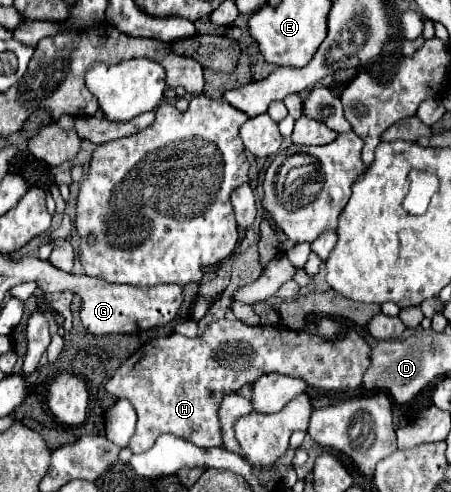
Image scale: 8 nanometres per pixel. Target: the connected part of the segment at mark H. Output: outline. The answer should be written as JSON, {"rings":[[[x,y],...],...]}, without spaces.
{"rings":[[[218,319],[212,321],[200,337],[188,339],[177,333],[158,337],[146,343],[142,349],[138,349],[130,359],[126,359],[116,373],[108,381],[108,393],[120,399],[128,399],[138,415],[136,433],[130,441],[132,453],[144,453],[154,445],[154,441],[162,433],[172,433],[176,437],[182,437],[186,441],[192,441],[200,449],[210,447],[224,447],[222,441],[222,429],[218,419],[218,405],[226,393],[238,393],[244,385],[252,385],[258,377],[266,373],[284,373],[284,375],[296,375],[308,381],[312,387],[320,389],[336,389],[336,391],[348,391],[362,385],[362,375],[370,365],[370,345],[352,329],[342,331],[342,337],[336,337],[336,341],[326,341],[318,337],[314,331],[292,331],[292,329],[280,329],[276,325],[246,325],[238,319]]]}

